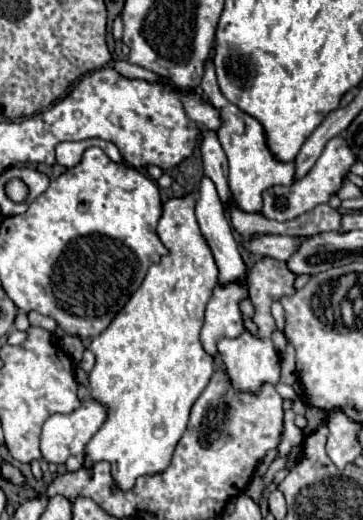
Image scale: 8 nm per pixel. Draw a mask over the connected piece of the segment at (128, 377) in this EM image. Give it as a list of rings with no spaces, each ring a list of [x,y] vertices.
[[[193,194],[171,198],[163,204],[157,234],[169,250],[169,256],[161,258],[159,264],[149,266],[143,284],[107,326],[107,330],[93,338],[89,346],[97,358],[95,368],[89,374],[89,388],[91,396],[107,406],[107,420],[85,446],[85,464],[93,464],[97,460],[111,462],[111,474],[117,486],[123,490],[133,488],[139,476],[161,472],[169,466],[171,454],[187,426],[189,410],[209,384],[215,370],[215,358],[203,350],[199,332],[211,290],[219,282],[219,270],[215,266],[211,248],[199,230]]]

